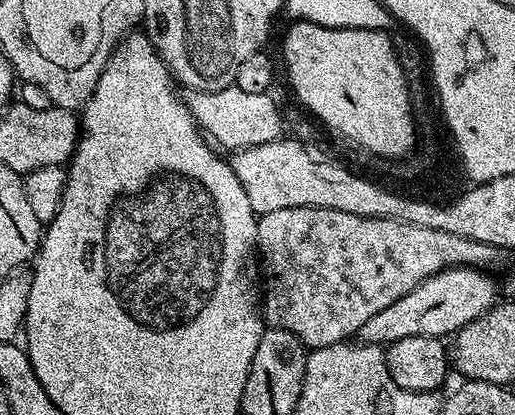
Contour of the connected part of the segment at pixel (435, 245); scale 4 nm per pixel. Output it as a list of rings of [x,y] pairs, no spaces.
[[[284,207],[284,211],[268,211],[258,217],[258,252],[260,258],[260,273],[264,278],[264,296],[260,301],[260,309],[264,314],[267,326],[284,331],[292,331],[296,339],[300,339],[307,350],[320,347],[332,347],[349,342],[360,331],[372,315],[377,315],[386,307],[395,303],[398,299],[408,295],[414,288],[424,283],[430,276],[436,275],[445,269],[458,266],[487,267],[498,257],[499,250],[488,243],[480,243],[472,239],[464,239],[460,235],[452,235],[448,231],[436,231],[432,227],[416,227],[412,223],[393,221],[383,217],[361,217],[360,215],[348,215],[348,211],[332,211],[324,207]]]

